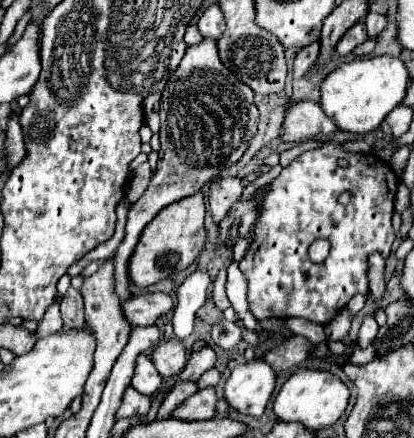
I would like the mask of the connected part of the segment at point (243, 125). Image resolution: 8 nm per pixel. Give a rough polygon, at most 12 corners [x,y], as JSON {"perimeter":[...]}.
{"perimeter":[[190,45],[160,99],[160,159],[114,253],[116,293],[142,229],[232,167],[254,93]]}

